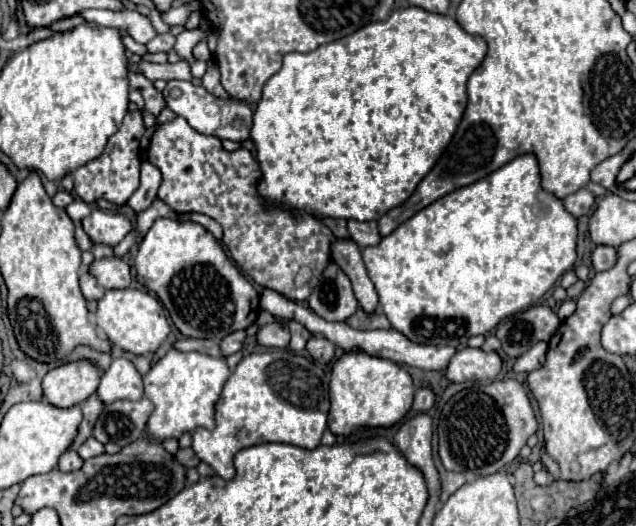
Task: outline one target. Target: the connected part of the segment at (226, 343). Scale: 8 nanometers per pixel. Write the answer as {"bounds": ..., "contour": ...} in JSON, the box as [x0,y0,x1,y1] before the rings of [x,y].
{"bounds":[220,330,246,358],"contour":[[[240,330],[240,332],[236,332],[236,334],[228,334],[228,338],[224,338],[222,344],[220,344],[222,356],[226,358],[226,356],[238,352],[238,350],[242,348],[242,344],[244,344],[244,338],[246,338],[246,332],[244,332],[244,330]]]}

